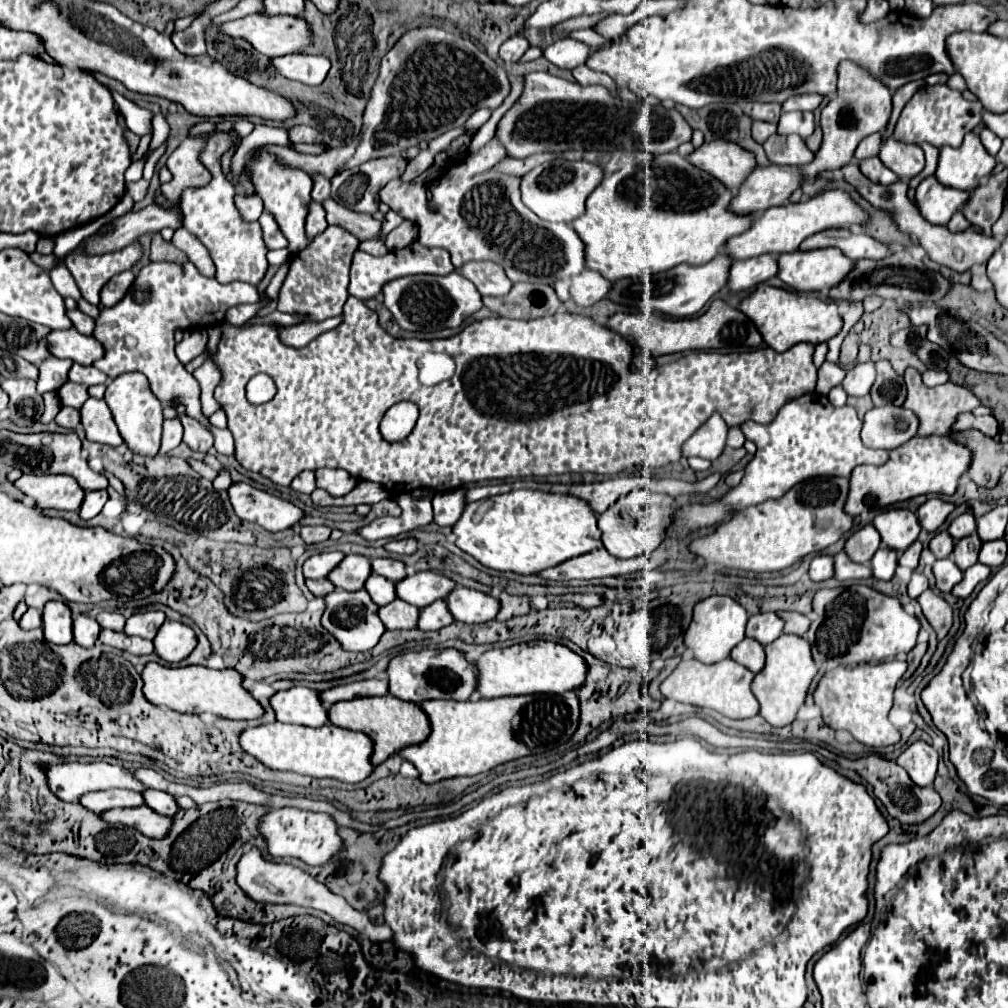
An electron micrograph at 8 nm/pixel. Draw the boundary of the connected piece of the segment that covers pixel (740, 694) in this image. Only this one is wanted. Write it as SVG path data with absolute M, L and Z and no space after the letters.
M683 658L677 664L677 668L661 682L659 690L665 698L701 706L701 708L711 708L727 718L751 718L759 714L757 698L751 692L753 676L755 676L753 672L749 672L745 666L737 664L731 658L715 664L703 664L695 658Z

